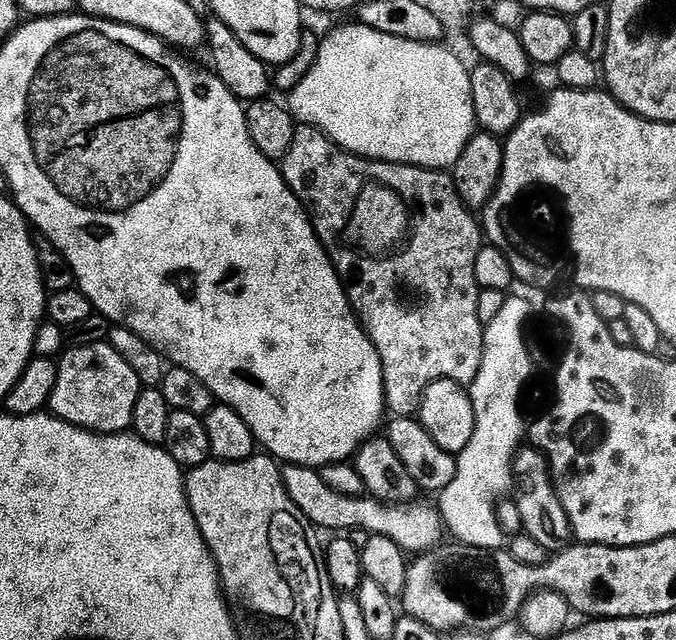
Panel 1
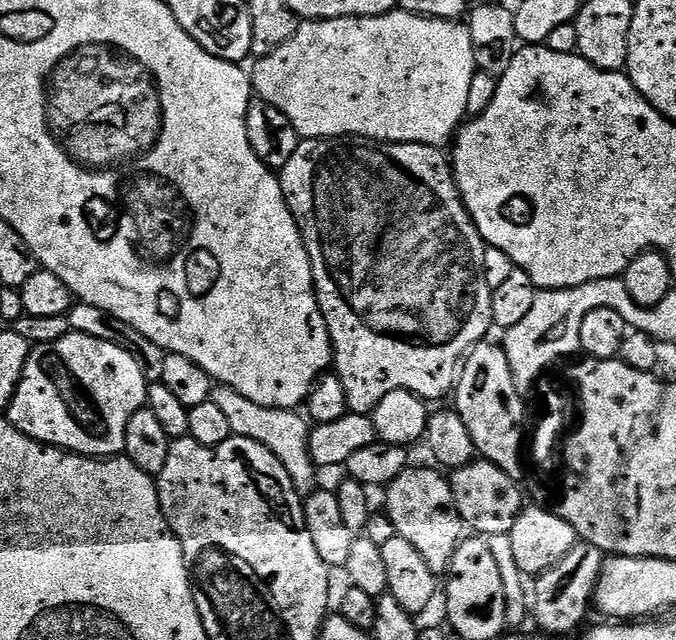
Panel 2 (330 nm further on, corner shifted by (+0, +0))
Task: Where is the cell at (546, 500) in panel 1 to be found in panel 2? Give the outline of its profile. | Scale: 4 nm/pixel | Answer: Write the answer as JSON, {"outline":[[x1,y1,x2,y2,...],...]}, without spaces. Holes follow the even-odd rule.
{"outline":[[488,343,477,344,463,361,454,389,454,411,465,423,475,451,506,475,516,478,520,472,520,447,526,444,524,400,503,347]]}

